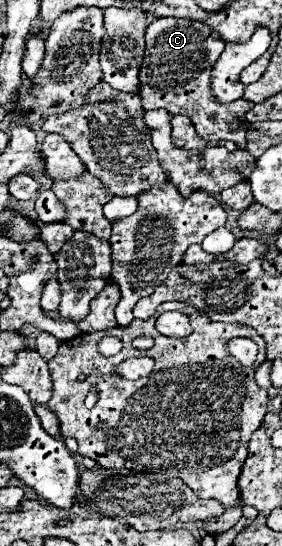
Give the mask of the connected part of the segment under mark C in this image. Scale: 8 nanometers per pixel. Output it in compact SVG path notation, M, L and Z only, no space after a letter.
M160 17L154 19L148 29L146 29L146 55L140 67L140 97L142 97L142 107L148 109L160 109L164 107L170 115L188 115L190 121L196 127L196 133L204 141L218 141L218 139L230 139L234 141L240 149L246 147L246 129L248 123L244 119L246 111L254 107L250 105L220 105L216 103L216 97L212 95L210 89L210 71L216 59L224 51L224 41L216 35L216 31L210 31L208 25L200 21L188 21L188 19L176 19L176 17Z

